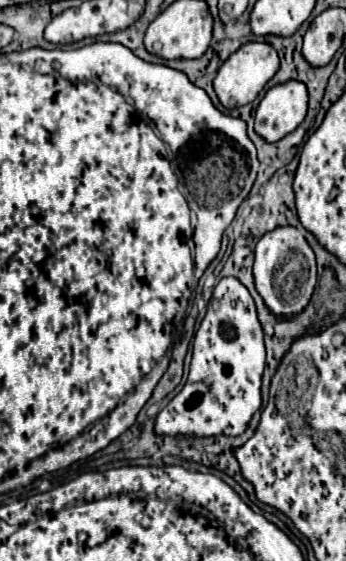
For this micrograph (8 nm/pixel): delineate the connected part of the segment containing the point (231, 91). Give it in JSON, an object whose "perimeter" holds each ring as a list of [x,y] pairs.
{"perimeter":[[[250,41],[246,45],[242,45],[238,51],[234,51],[218,69],[218,75],[214,79],[214,91],[220,99],[220,103],[228,109],[234,107],[242,107],[250,101],[254,101],[258,97],[258,93],[266,87],[266,83],[274,77],[274,73],[278,71],[280,59],[276,49],[270,43],[264,41]]]}

